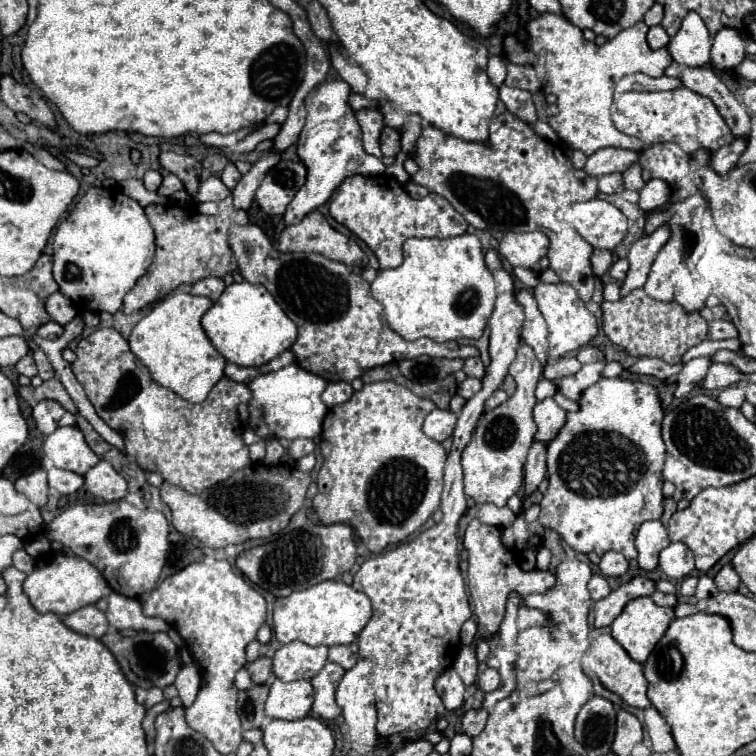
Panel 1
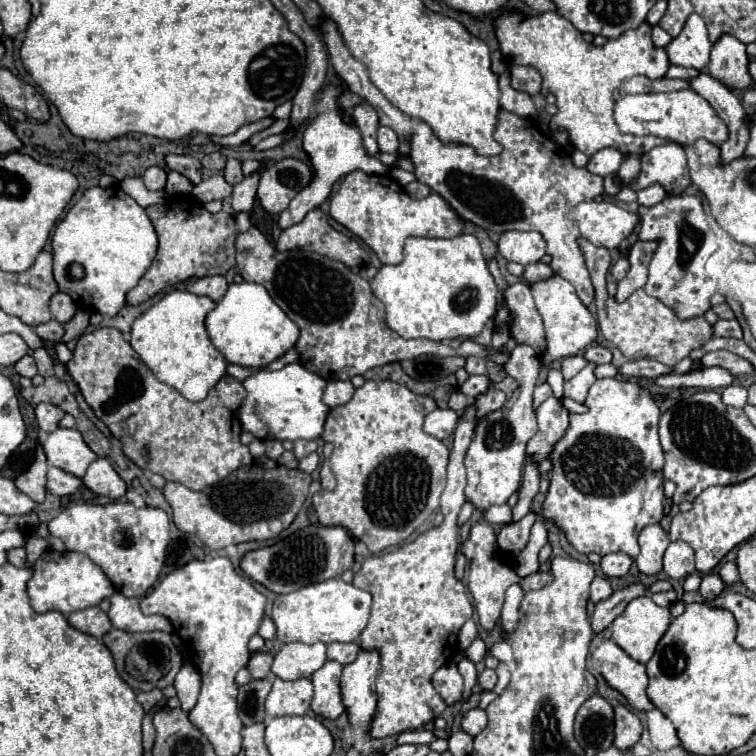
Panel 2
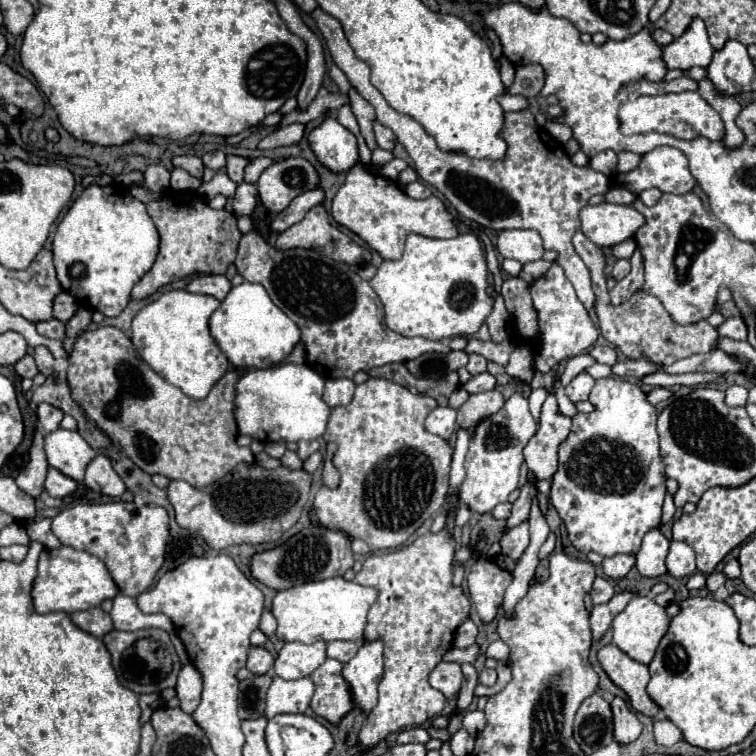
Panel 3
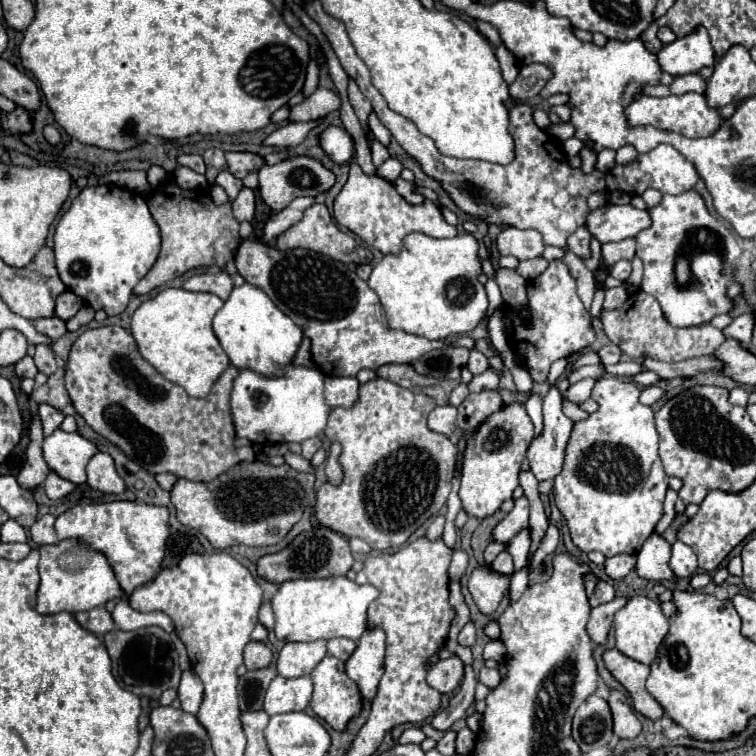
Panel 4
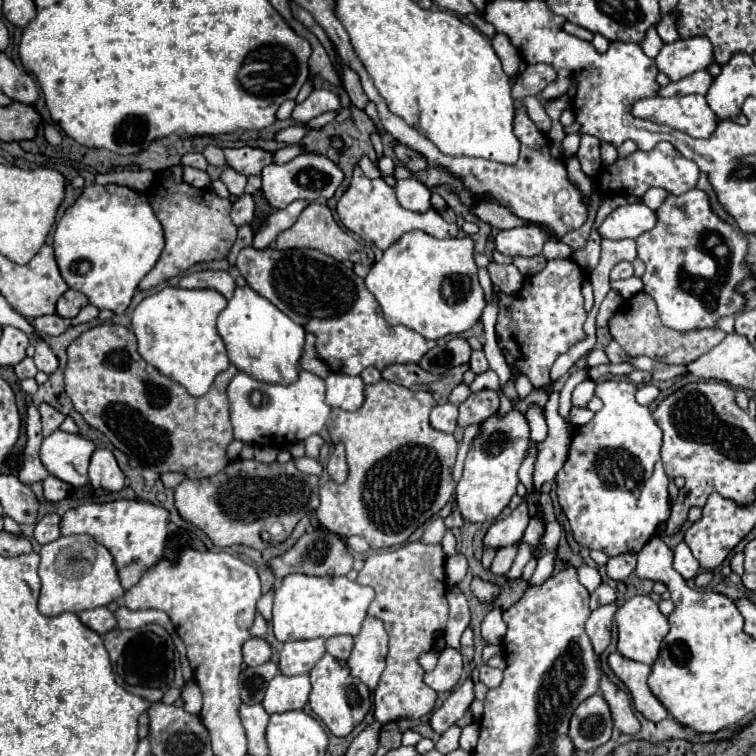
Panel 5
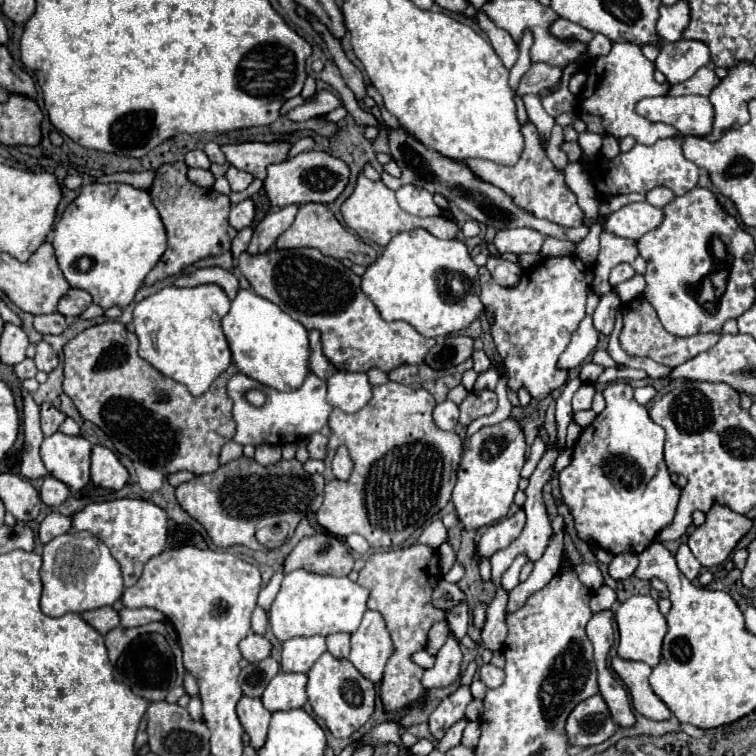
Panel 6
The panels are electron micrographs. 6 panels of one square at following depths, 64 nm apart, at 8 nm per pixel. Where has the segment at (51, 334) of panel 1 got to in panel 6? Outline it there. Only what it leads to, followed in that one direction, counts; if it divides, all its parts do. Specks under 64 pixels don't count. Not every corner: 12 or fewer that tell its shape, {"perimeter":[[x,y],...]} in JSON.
{"perimeter":[[58,312],[34,318],[40,334],[62,334],[68,326]]}

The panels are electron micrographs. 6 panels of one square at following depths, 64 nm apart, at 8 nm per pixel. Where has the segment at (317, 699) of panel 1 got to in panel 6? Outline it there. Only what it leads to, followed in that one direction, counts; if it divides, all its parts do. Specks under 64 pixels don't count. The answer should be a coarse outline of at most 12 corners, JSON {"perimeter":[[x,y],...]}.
{"perimeter":[[324,652],[308,700],[336,738],[374,712],[376,690],[350,660]]}

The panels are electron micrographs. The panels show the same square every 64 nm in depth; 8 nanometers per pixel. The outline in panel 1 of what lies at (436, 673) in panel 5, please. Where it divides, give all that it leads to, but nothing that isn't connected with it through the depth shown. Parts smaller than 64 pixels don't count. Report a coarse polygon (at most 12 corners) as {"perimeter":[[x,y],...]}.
{"perimeter":[[454,668],[444,670],[436,680],[448,710],[456,710],[464,702],[466,686]]}

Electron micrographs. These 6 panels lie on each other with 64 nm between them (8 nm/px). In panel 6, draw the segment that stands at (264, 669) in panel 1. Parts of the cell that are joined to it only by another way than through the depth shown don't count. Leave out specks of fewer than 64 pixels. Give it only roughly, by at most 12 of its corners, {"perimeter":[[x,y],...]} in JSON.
{"perimeter":[[250,632],[242,642],[242,656],[256,664],[270,656],[272,644]]}

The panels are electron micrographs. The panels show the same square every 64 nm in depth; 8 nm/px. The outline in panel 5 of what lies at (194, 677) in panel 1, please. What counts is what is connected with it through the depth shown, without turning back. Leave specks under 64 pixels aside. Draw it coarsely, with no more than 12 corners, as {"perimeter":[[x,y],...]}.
{"perimeter":[[196,680],[182,688],[184,710],[198,716],[202,708],[202,692]]}

